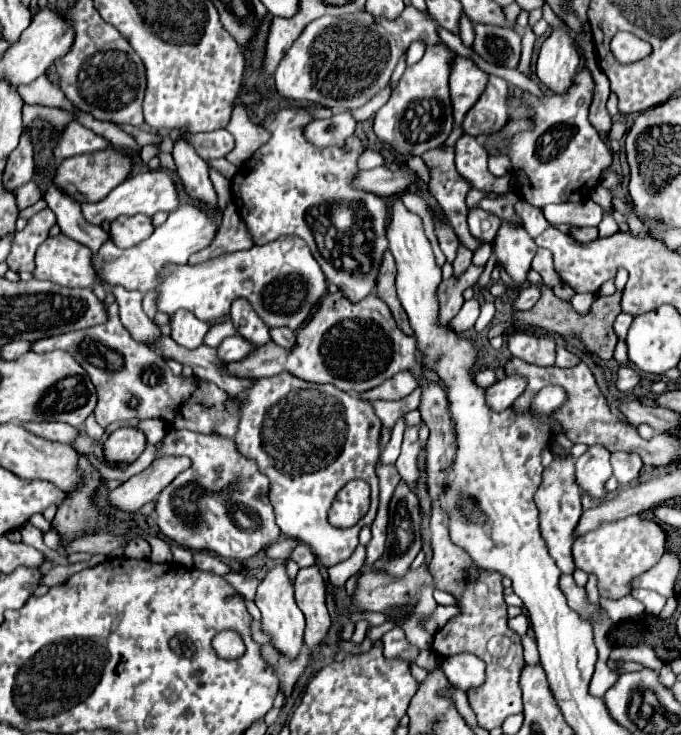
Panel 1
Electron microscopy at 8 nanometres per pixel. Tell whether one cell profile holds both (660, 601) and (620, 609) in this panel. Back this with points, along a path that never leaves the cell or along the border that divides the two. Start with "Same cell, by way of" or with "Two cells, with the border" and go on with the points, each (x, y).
Two cells, with the border (633, 595), (633, 597), (637, 599), (637, 601), (642, 602), (642, 604), (645, 607), (646, 613)

